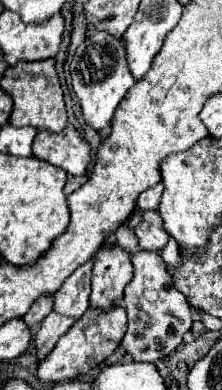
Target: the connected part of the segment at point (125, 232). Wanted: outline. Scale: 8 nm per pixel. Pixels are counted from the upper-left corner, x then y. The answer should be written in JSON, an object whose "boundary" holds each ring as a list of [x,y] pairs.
{"boundary":[[[129,223],[121,225],[117,231],[115,231],[115,241],[123,247],[123,249],[129,249],[129,253],[133,253],[137,249],[137,237],[135,233],[131,231]]]}

